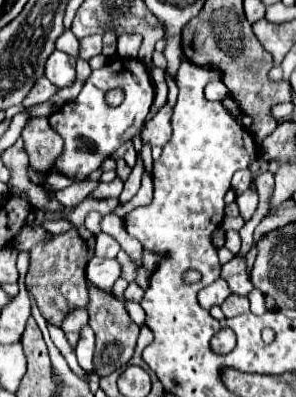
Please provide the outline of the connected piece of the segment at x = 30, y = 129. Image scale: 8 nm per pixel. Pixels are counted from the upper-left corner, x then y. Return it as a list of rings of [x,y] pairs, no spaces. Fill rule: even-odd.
[[[33,118],[25,124],[21,132],[25,140],[25,150],[29,154],[29,164],[41,172],[49,172],[53,158],[61,152],[61,136],[49,126],[47,118]]]

